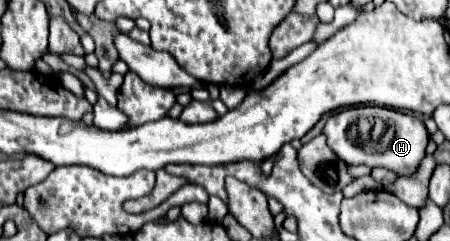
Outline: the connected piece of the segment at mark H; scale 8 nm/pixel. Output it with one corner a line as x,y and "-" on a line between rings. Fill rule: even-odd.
357,106
357,108
341,110
327,120
323,134
327,136
329,148
341,160
345,160
345,164
363,164
369,168
383,166
387,170
397,172
399,176
413,176
417,172
417,168
425,156
425,148
427,148
427,140
429,140
429,132
419,118
393,110
393,108
385,108
385,106
-
363,118
371,124
373,122
383,124
383,134
379,138
379,144
375,144
375,140
373,140
373,128
367,138
361,136
359,122

